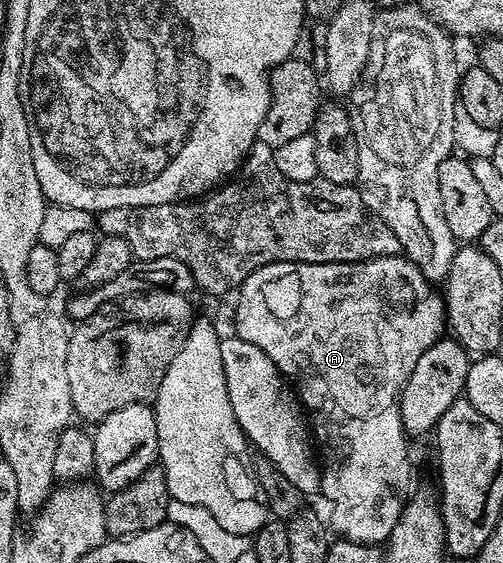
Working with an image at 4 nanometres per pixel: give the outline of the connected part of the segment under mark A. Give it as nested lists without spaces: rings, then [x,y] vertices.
[[[403,254],[387,255],[386,257],[378,257],[377,259],[367,259],[361,263],[271,263],[262,269],[258,269],[254,273],[250,273],[250,277],[246,277],[244,282],[238,288],[238,296],[240,300],[236,303],[236,331],[235,334],[241,339],[250,341],[254,345],[258,345],[258,349],[262,349],[262,353],[266,353],[266,357],[270,357],[270,361],[274,361],[274,365],[280,370],[281,375],[288,380],[289,384],[294,388],[305,412],[310,420],[310,431],[314,436],[315,442],[318,444],[319,454],[322,456],[322,474],[320,477],[319,494],[324,495],[326,502],[332,506],[332,523],[330,519],[330,527],[333,532],[336,532],[341,539],[349,539],[355,543],[370,543],[373,545],[387,544],[390,533],[394,529],[394,525],[398,525],[398,521],[402,517],[402,509],[406,500],[409,498],[410,490],[408,486],[412,483],[412,463],[408,460],[408,447],[404,443],[380,443],[380,435],[388,435],[391,431],[399,432],[400,426],[400,394],[406,385],[406,381],[410,377],[410,373],[414,373],[414,365],[418,365],[418,357],[422,357],[422,353],[426,353],[426,349],[430,349],[430,345],[442,338],[446,331],[446,314],[445,300],[442,298],[441,292],[434,289],[433,284],[429,283],[427,277],[424,276]]]

